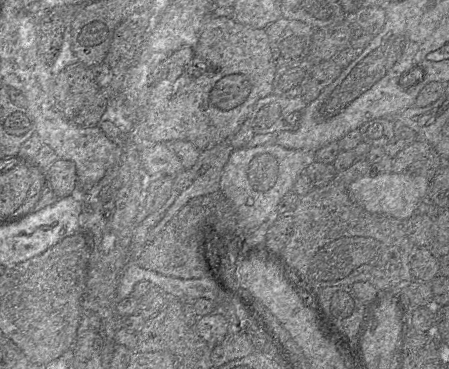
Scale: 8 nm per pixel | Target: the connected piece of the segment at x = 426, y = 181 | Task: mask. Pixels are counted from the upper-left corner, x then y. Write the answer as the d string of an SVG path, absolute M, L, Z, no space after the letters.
M372 172L350 184L349 196L370 213L384 214L407 221L416 213L419 201L428 194L430 181L431 177L419 174Z

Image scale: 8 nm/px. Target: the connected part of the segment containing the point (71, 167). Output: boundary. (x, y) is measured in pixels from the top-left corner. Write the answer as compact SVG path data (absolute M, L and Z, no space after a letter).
M57 159L48 169L44 168L45 190L52 190L58 198L78 194L78 178L75 164Z

